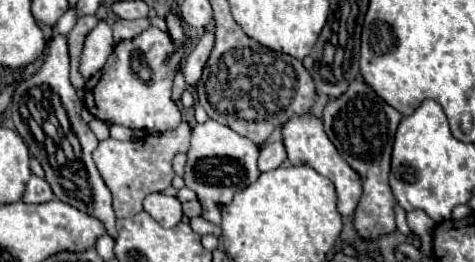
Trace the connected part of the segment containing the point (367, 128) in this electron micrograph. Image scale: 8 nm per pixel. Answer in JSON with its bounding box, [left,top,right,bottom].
[323,75,401,237]

